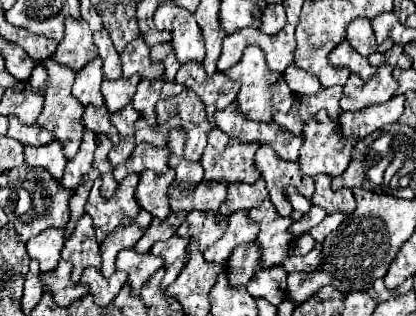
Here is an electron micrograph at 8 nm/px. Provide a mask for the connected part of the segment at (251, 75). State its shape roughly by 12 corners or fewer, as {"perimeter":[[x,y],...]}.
{"perimeter":[[248,46],[226,72],[240,82],[246,118],[270,122],[292,106],[294,92],[268,68],[264,52]]}

